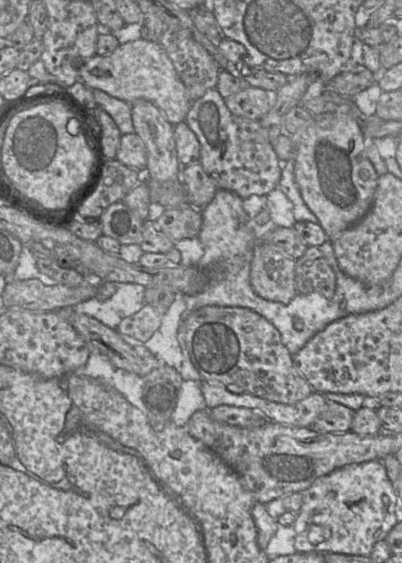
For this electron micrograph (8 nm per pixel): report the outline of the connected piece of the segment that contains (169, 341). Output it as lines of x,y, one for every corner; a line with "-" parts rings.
177,292
177,295
163,315
159,329
143,345
155,356
160,364
166,364
177,371
180,370
183,356
179,343
179,326
182,317
185,318
186,303
185,294

